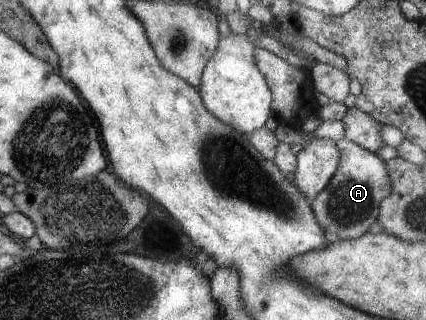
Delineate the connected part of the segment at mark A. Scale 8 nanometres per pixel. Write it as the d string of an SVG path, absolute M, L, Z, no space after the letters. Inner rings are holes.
M344 138L338 140L337 145L341 154L338 168L329 184L315 195L309 205L325 232L335 234L337 238L359 238L369 226L374 226L379 203L390 192L389 172L385 161L375 153Z

